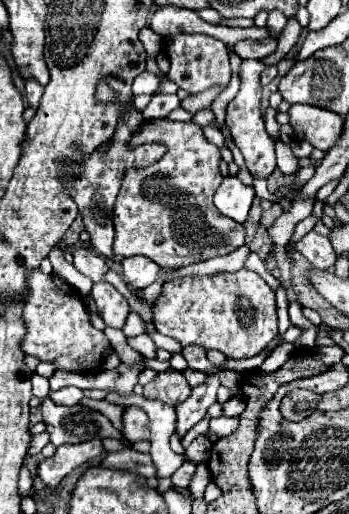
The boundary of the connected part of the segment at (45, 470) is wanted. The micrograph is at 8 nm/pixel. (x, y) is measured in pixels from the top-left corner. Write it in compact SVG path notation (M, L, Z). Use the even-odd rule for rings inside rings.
M102 440L60 446L52 458L42 460L42 464L38 466L38 476L42 478L42 482L46 486L56 488L62 482L62 478L68 476L74 468L78 468L94 458L100 458L102 452L104 452Z

